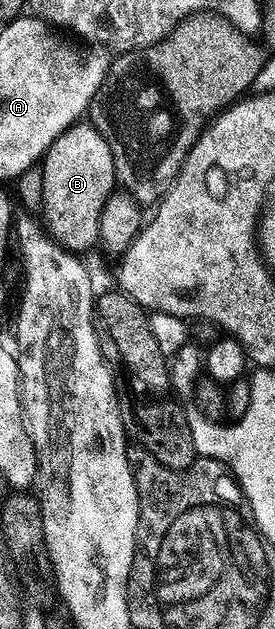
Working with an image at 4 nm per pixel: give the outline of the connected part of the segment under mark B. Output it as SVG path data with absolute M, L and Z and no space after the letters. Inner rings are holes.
M75 122L52 142L40 161L44 196L41 215L51 236L63 248L90 248L98 240L100 210L115 191L114 155L104 138L89 122ZM46 215L46 220L45 216Z

